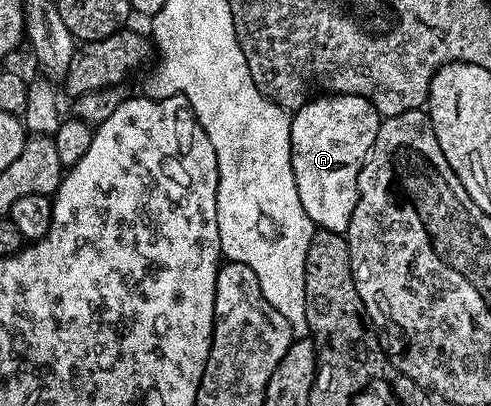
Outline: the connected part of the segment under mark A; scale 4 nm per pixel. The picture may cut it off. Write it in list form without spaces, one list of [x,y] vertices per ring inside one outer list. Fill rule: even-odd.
[[[325,95],[317,96],[293,112],[290,120],[290,160],[292,161],[292,173],[296,177],[296,189],[300,193],[300,205],[304,205],[304,213],[314,222],[315,228],[323,231],[334,231],[338,235],[345,235],[348,225],[352,221],[352,209],[356,209],[358,200],[358,174],[368,157],[368,149],[372,149],[372,141],[376,141],[376,133],[380,129],[382,119],[378,111],[364,97],[359,95]]]

